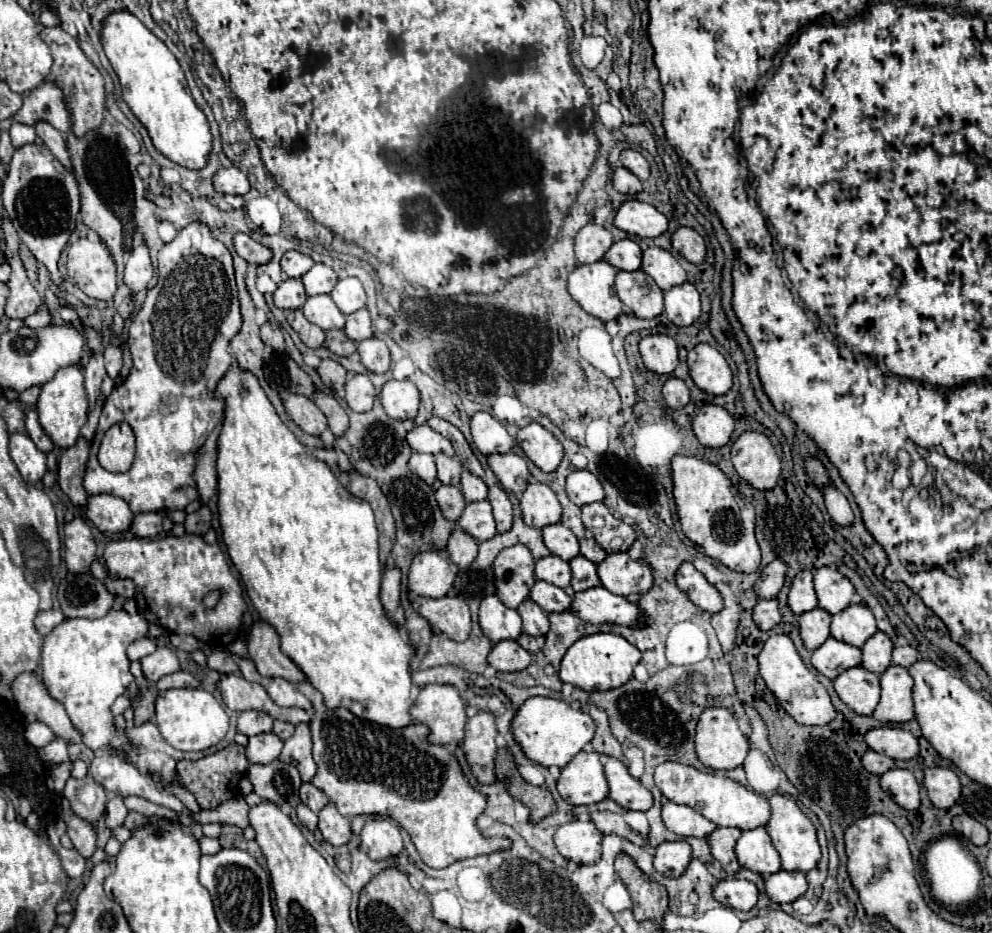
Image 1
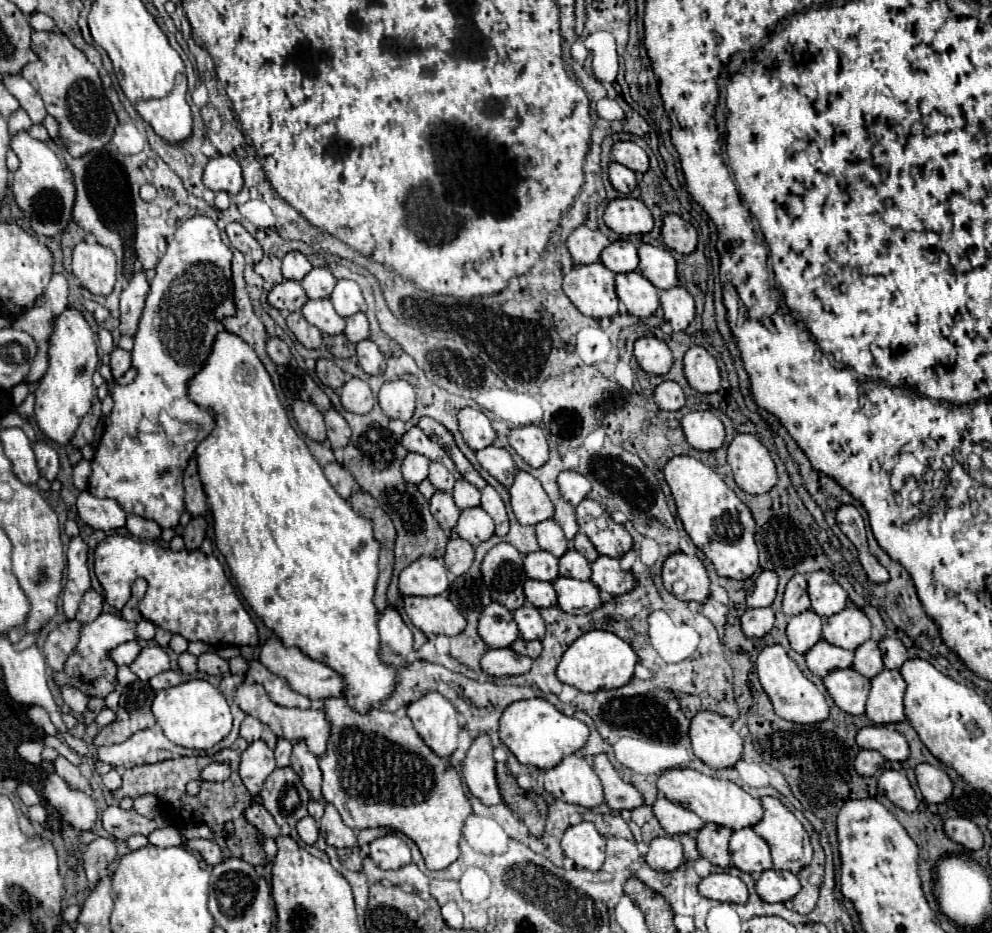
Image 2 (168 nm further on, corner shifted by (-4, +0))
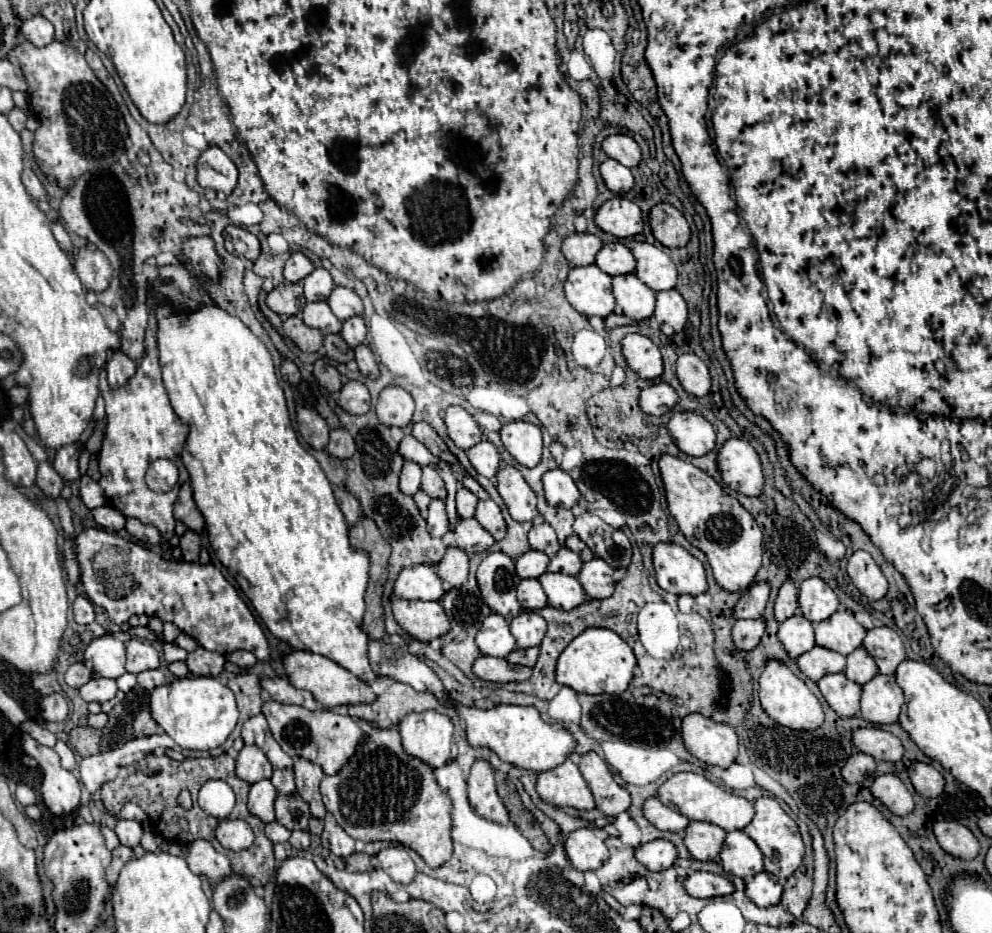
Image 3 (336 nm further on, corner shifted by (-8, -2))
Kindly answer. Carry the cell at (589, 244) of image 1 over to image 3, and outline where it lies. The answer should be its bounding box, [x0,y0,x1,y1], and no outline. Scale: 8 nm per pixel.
[562,234,602,266]

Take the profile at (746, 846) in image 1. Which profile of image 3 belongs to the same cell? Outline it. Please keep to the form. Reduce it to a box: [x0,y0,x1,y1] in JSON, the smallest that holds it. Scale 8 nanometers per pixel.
[720,830,764,880]

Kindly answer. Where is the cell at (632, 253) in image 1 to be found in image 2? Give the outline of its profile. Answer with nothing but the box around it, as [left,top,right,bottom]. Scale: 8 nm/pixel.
[600,240,638,272]

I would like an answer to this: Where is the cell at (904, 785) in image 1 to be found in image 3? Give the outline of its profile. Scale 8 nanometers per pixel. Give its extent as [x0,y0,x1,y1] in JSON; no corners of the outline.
[870,774,914,816]

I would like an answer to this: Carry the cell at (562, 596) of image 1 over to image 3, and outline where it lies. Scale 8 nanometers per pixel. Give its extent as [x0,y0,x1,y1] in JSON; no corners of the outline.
[518,580,548,610]

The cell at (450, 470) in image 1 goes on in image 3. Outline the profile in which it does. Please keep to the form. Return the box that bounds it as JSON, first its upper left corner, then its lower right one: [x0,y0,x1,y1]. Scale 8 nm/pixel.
[420,466,446,500]

